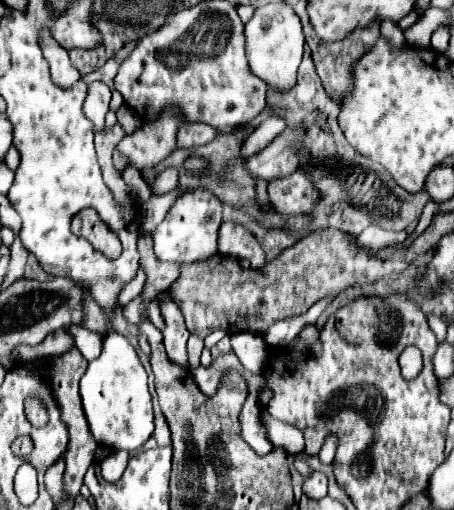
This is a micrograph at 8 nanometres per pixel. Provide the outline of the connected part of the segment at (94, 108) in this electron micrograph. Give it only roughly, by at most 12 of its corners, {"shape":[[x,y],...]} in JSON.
{"shape":[[101,80],[91,82],[85,116],[97,130],[105,128],[111,88]]}

